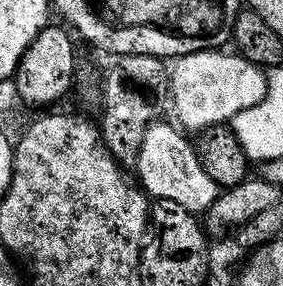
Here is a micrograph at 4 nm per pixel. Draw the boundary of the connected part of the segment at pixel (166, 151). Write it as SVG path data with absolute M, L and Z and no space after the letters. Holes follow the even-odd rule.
M164 120L152 122L145 132L145 140L141 140L139 156L133 167L139 173L137 182L152 199L164 198L181 204L190 214L199 216L210 208L213 200L221 193L217 183L213 182L202 163L193 142L182 129L170 126ZM187 137L187 138L186 138Z

